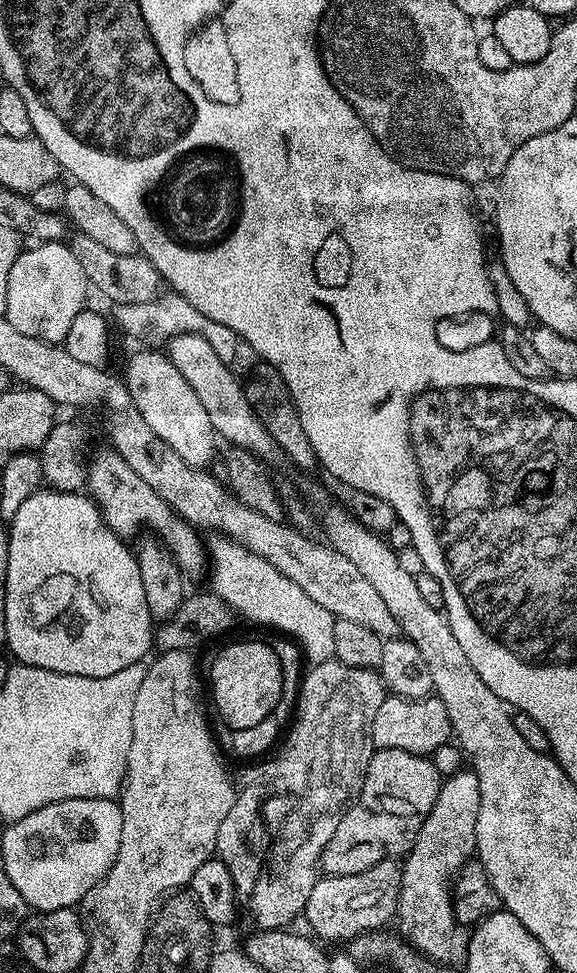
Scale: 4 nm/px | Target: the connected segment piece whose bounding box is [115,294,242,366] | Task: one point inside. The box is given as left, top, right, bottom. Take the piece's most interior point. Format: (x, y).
(156, 322)

